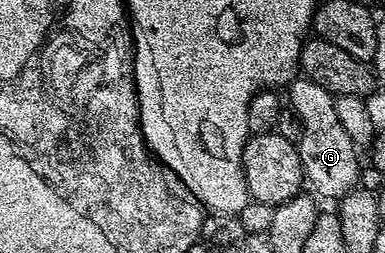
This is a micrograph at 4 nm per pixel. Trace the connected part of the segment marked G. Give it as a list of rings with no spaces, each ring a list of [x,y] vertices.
[[[302,77],[292,79],[286,91],[291,98],[290,110],[294,111],[301,121],[301,137],[297,146],[304,180],[309,187],[312,187],[310,190],[316,196],[324,195],[327,199],[338,201],[344,195],[356,190],[360,152],[353,145],[353,141],[349,141],[349,133],[345,133],[345,128],[341,126],[341,121],[337,118],[336,96],[321,89],[321,85],[317,85],[311,79]]]

